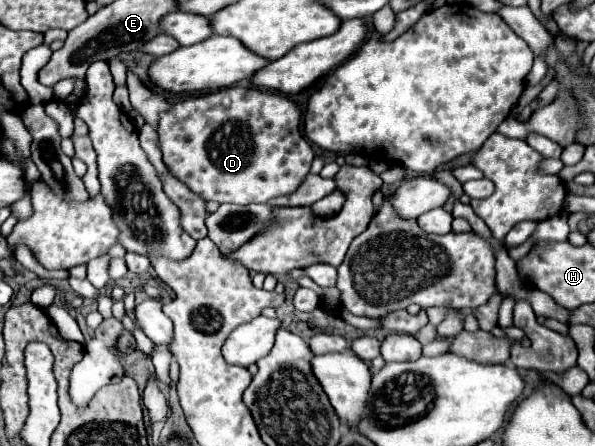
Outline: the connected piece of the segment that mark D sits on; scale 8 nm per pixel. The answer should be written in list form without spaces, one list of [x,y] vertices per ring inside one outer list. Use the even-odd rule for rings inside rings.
[[[231,86],[213,94],[189,96],[159,116],[159,148],[169,172],[205,202],[267,204],[275,196],[291,194],[309,174],[315,152],[301,132],[301,108],[281,92]]]

